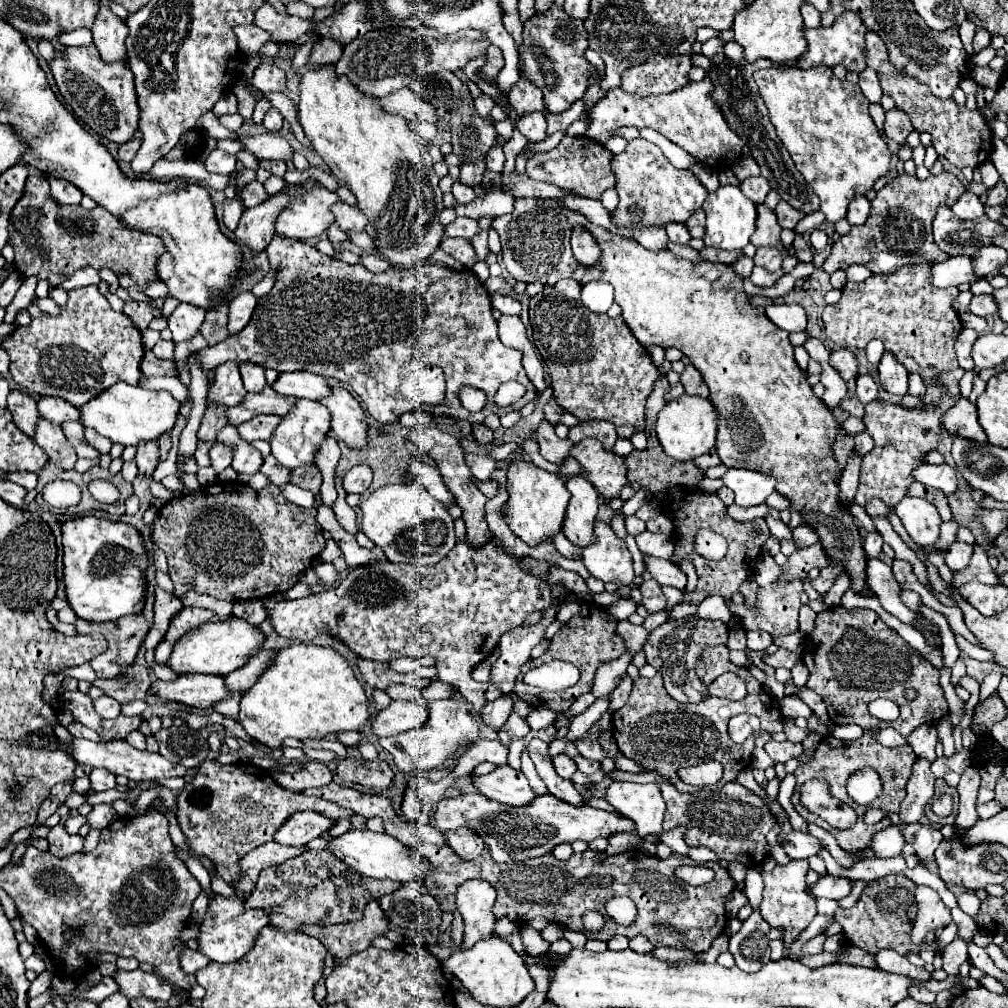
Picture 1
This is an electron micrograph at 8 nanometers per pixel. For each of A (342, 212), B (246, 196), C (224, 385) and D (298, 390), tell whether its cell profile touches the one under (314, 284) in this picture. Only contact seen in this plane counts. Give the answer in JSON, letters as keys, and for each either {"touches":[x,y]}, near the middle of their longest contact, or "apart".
{"A":"apart","B":"apart","C":{"touches":[226,361]},"D":{"touches":[308,372]}}

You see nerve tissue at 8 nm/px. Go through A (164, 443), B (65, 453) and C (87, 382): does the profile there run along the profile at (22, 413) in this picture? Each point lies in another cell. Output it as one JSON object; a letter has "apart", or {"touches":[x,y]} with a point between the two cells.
{"A":"apart","B":{"touches":[35,424]},"C":{"touches":[25,389]}}

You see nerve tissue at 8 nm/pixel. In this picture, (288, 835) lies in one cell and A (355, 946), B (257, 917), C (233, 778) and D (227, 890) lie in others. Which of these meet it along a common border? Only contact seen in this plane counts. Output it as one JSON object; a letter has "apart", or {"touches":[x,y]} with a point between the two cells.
{"A":"apart","B":"apart","C":{"touches":[300,811]},"D":"apart"}

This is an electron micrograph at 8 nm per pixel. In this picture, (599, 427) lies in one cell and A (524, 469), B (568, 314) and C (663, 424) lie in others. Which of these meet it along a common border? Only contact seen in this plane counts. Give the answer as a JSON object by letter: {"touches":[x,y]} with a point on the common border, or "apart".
{"A":"apart","B":{"touches":[603,420]},"C":"apart"}

